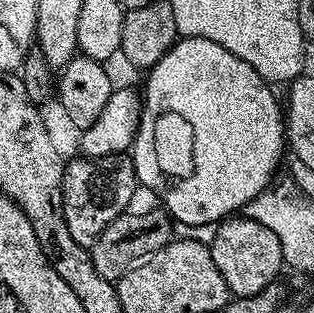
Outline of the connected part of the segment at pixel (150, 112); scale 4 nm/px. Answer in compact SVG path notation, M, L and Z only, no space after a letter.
M180 37L176 44L153 65L147 68L148 80L142 88L143 107L141 109L140 124L137 127L136 139L132 143L130 158L136 170L136 181L141 188L153 191L161 199L163 210L177 224L185 223L189 229L195 229L207 223L219 224L221 221L235 216L241 209L247 208L248 202L258 193L265 191L273 182L272 174L280 163L280 158L286 151L286 115L282 110L282 103L276 100L273 88L253 67L246 65L242 57L234 57L230 49L222 49L222 45L214 45L214 41L206 41L202 37Z

